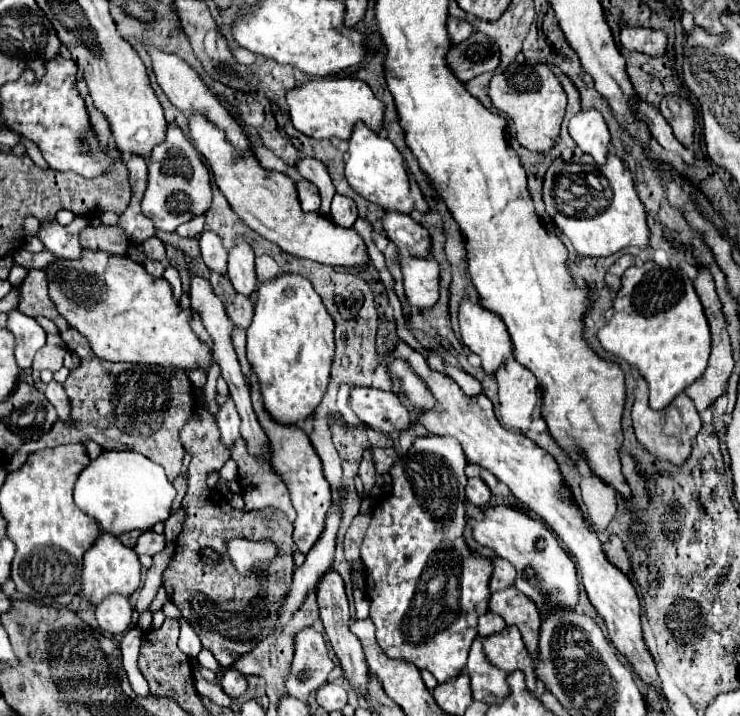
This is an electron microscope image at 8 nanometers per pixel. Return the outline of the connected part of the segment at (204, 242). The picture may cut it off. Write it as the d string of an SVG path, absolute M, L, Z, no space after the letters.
M205 231L199 237L199 245L201 245L203 261L209 267L209 271L219 273L219 275L227 275L227 251L223 249L223 241L215 233Z

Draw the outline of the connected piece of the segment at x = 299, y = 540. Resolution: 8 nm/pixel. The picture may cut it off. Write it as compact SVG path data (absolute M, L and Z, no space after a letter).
M251 373L251 401L253 401L253 409L259 417L259 423L263 427L263 431L267 433L269 437L269 443L271 443L271 449L273 449L273 467L277 469L279 477L285 481L289 493L291 493L291 501L293 501L293 507L297 511L297 519L293 523L295 531L293 531L293 541L295 541L295 547L297 551L301 551L303 555L307 555L315 541L321 537L323 529L325 529L325 515L333 503L333 497L331 497L331 487L329 483L325 481L323 477L323 469L321 469L321 459L319 455L315 453L307 433L299 427L291 427L291 425L277 425L269 413L263 409L263 401L261 401L261 393L259 393L259 385L257 385L257 379L255 375Z

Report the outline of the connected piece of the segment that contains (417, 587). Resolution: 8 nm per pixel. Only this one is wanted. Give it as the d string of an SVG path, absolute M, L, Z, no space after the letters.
M419 437L411 449L391 467L391 493L371 513L371 525L361 545L367 579L365 591L371 599L371 619L377 627L377 643L385 655L427 669L439 683L459 675L467 653L477 637L477 619L489 609L489 573L493 561L475 555L463 537L465 529L465 453L453 437Z

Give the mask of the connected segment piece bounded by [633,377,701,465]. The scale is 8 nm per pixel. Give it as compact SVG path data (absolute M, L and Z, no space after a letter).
M639 377L637 391L635 391L635 405L633 405L633 429L635 429L637 441L645 449L649 449L649 453L679 465L691 453L695 435L701 431L701 419L699 419L699 413L697 413L693 401L689 401L689 397L685 393L681 393L677 399L673 399L673 403L667 405L663 411L653 411L649 407L649 391L645 387L645 379Z

